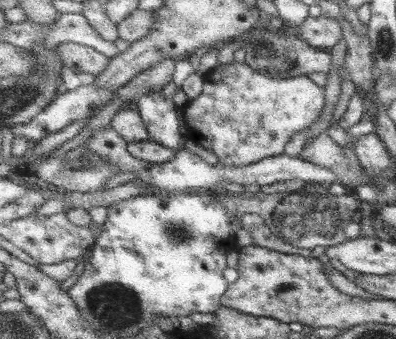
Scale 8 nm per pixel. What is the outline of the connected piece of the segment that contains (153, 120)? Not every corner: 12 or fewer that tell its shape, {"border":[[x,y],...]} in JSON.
{"border":[[161,91],[135,98],[149,140],[181,149],[175,104]]}

